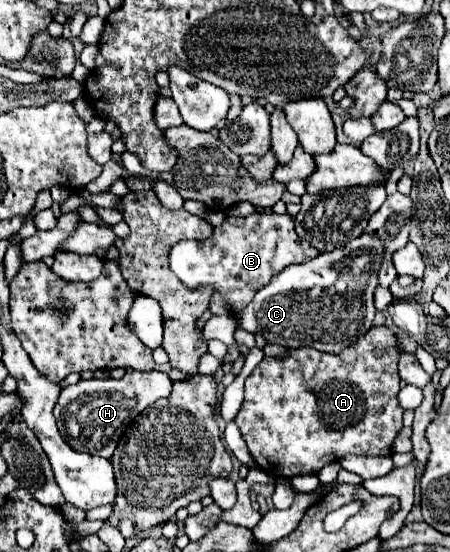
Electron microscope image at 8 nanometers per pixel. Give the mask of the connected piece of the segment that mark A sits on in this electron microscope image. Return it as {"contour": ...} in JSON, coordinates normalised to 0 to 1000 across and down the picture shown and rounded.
{"contour":[[[831,591],[804,612],[796,612],[791,623],[764,630],[756,641],[724,641],[724,638],[707,638],[698,630],[644,630],[640,645],[631,645],[631,649],[587,649],[564,667],[564,674],[547,685],[542,732],[538,732],[538,743],[529,746],[529,754],[520,761],[529,768],[529,775],[533,775],[533,783],[538,783],[538,793],[551,804],[551,815],[556,815],[564,837],[587,855],[596,855],[600,862],[653,866],[653,862],[667,862],[667,859],[702,859],[716,844],[724,844],[733,837],[751,837],[769,822],[791,822],[791,826],[867,826],[876,793],[898,775],[893,772],[893,746],[898,743],[884,732],[884,710],[889,710],[889,681],[884,681],[884,663],[880,663],[884,649],[889,649],[889,623],[884,623],[884,612],[876,609],[876,601],[862,591]]]}

